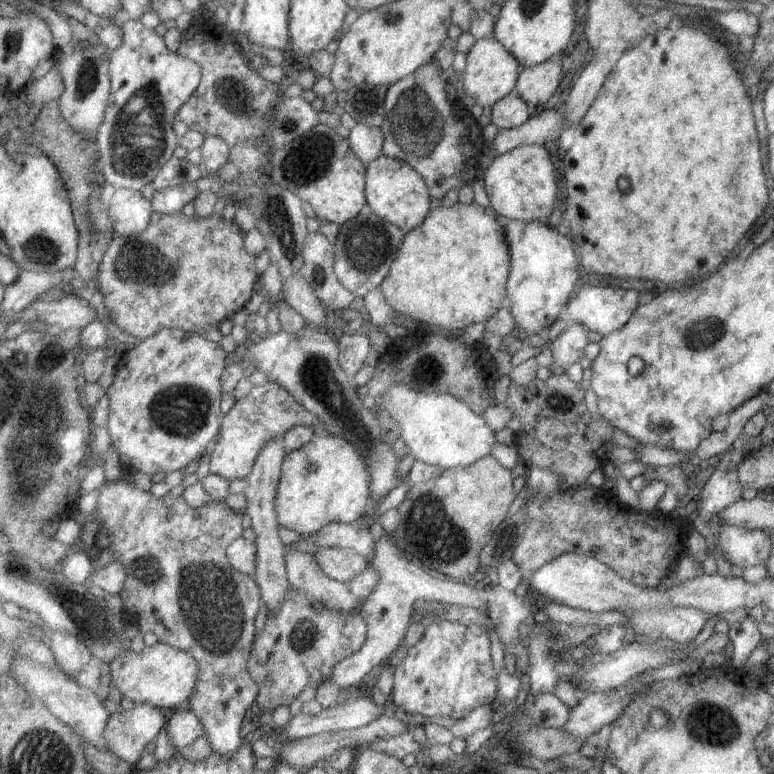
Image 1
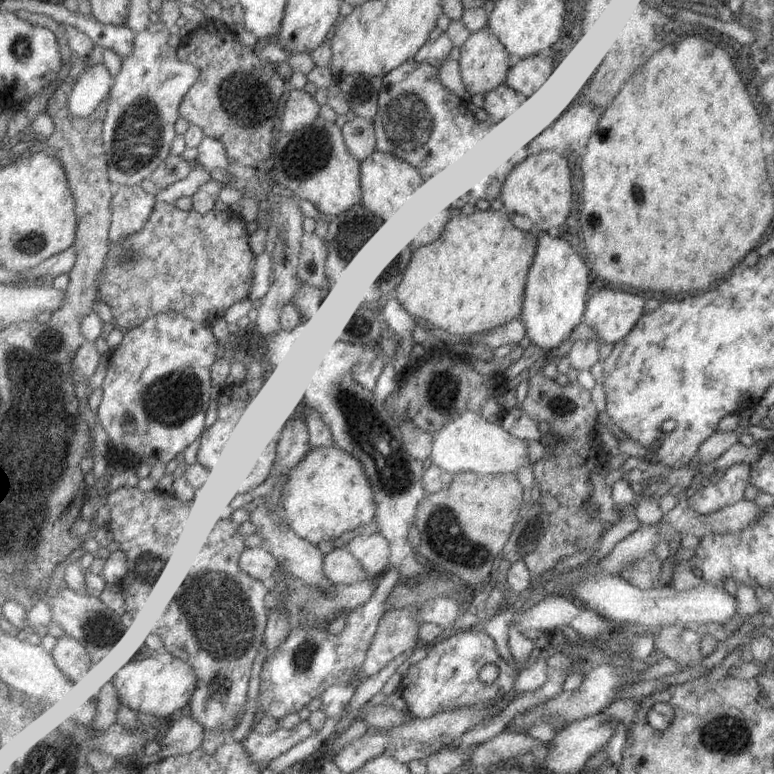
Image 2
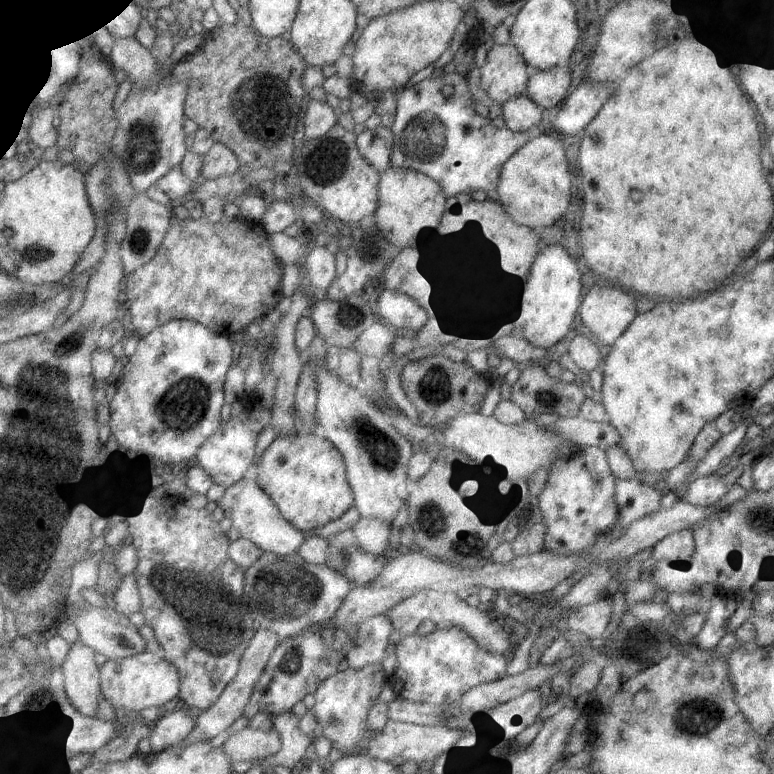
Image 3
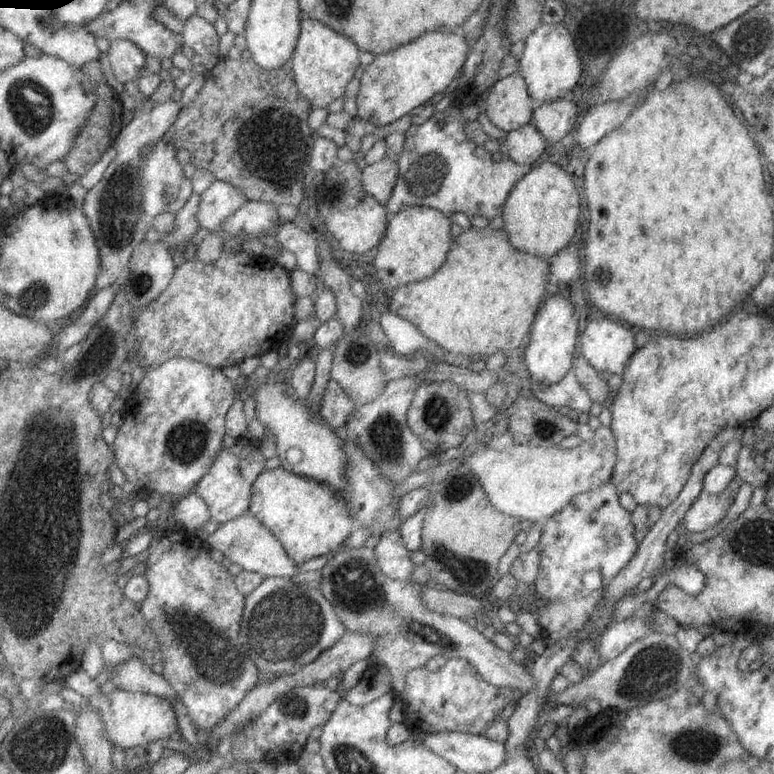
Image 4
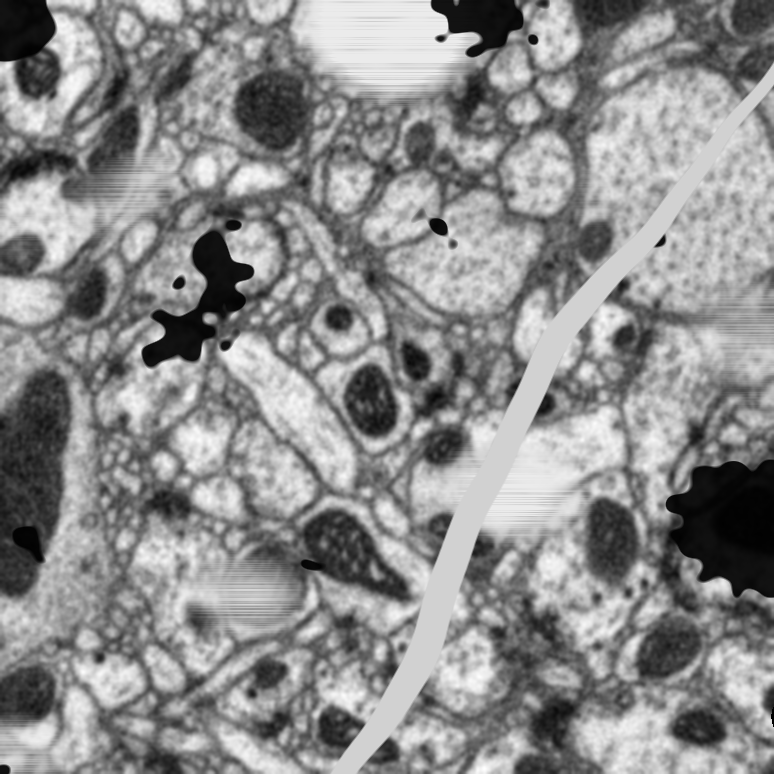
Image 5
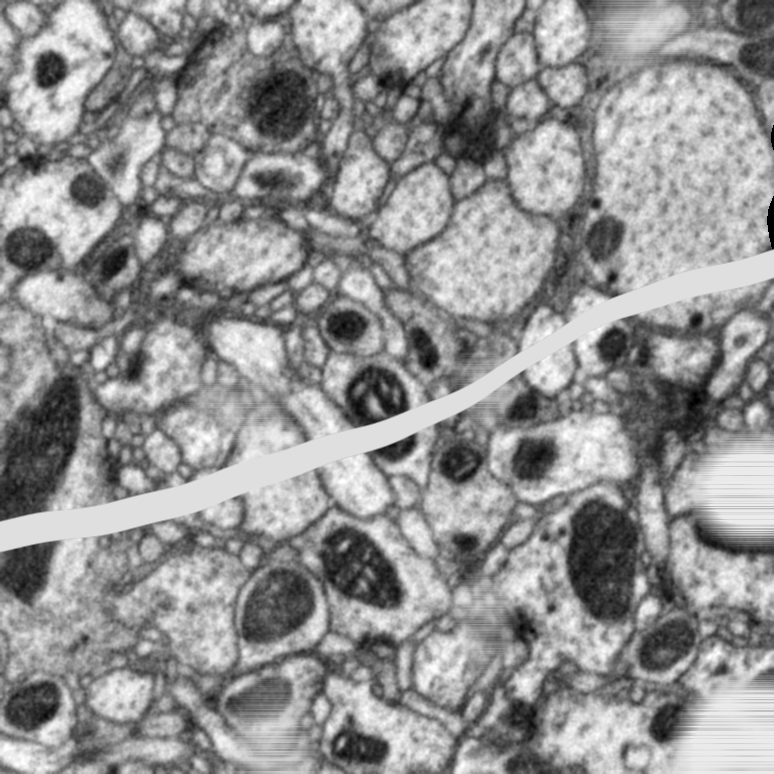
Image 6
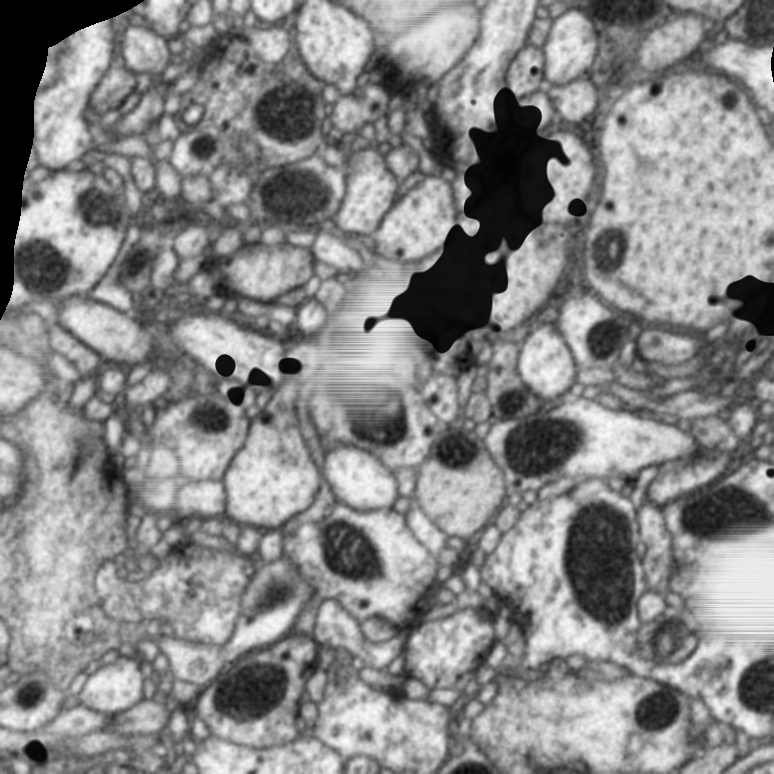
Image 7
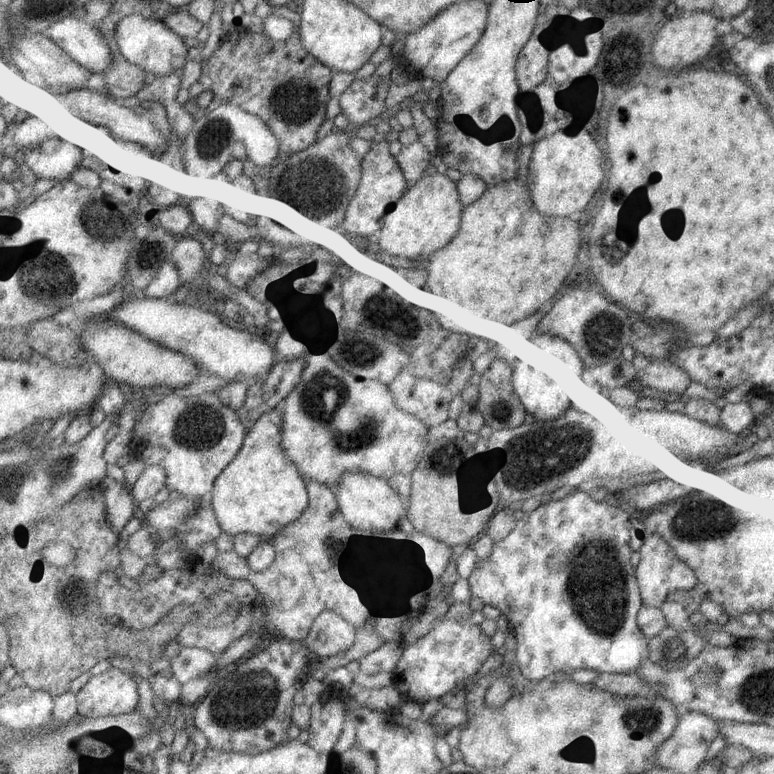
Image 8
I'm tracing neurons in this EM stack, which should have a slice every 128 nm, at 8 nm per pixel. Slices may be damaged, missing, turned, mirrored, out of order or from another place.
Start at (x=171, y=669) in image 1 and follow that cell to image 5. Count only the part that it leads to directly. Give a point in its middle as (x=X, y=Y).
(x=117, y=680)

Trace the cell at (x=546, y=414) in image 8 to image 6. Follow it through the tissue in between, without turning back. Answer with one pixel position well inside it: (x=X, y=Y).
(x=548, y=365)

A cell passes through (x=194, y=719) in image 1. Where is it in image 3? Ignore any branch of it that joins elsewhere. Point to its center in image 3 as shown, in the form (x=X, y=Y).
(x=173, y=727)

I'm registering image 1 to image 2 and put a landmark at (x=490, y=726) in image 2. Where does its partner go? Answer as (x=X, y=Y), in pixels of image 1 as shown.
(x=481, y=719)

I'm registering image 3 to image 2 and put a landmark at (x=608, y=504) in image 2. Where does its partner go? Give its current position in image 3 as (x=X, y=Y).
(x=600, y=498)

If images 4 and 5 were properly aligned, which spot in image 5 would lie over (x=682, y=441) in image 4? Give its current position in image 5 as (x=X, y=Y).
(x=687, y=418)

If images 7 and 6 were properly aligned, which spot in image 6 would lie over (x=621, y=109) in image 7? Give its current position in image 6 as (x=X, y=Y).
(x=617, y=98)

